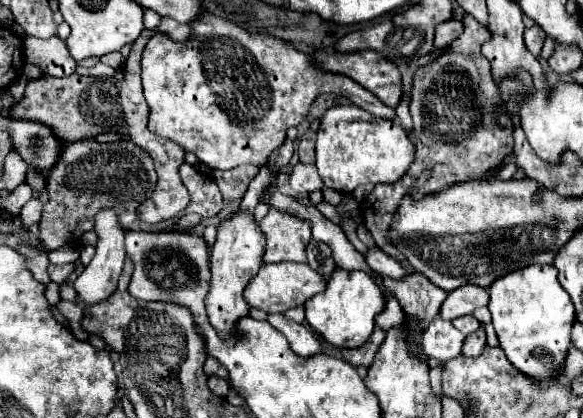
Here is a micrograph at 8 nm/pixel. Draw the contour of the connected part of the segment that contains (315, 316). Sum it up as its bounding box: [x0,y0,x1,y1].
[304,270,384,348]

